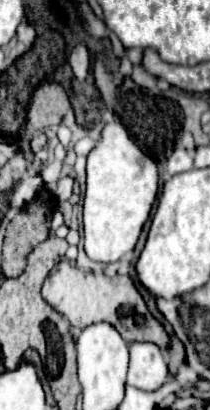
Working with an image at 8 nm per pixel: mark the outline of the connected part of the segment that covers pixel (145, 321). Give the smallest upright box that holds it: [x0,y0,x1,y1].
[43,260,169,348]

